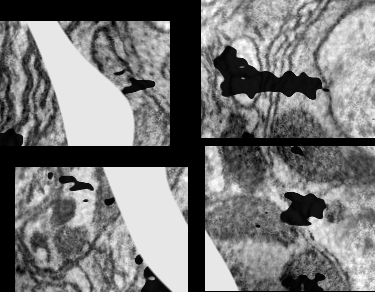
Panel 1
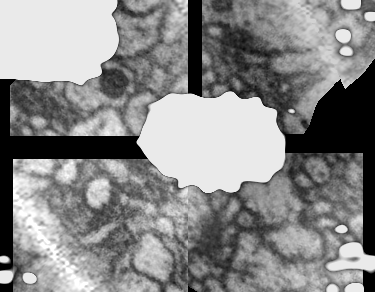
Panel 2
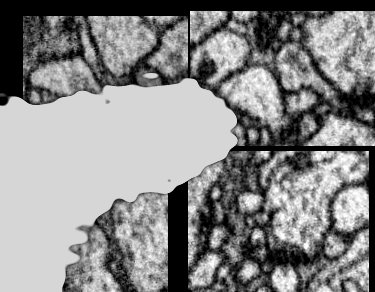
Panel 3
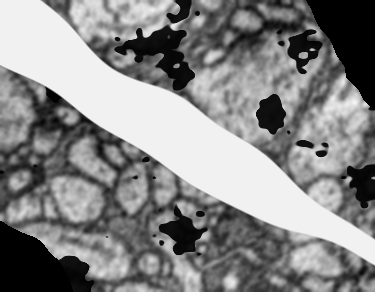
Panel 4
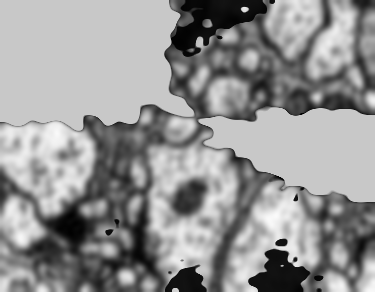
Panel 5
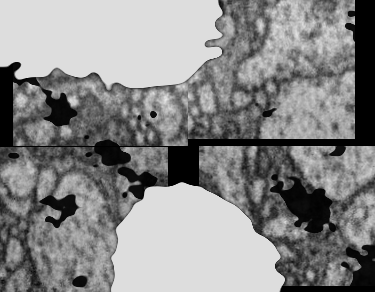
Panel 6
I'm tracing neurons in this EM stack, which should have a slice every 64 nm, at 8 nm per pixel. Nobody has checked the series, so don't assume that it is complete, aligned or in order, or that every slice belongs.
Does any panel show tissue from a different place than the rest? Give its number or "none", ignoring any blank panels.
1

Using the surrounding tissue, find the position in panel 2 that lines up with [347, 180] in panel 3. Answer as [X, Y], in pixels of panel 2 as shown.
[277, 291]

